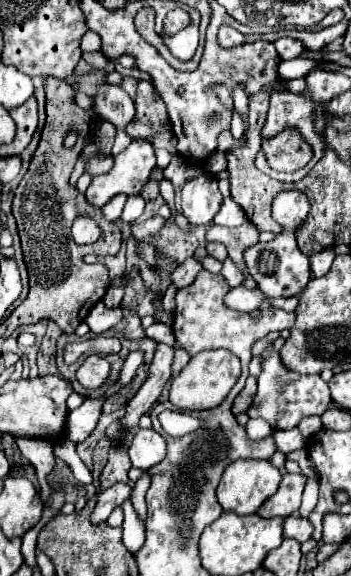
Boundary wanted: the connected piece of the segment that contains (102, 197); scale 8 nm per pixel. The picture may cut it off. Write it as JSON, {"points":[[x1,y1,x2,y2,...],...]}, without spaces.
{"points":[[144,138,132,140,132,144,122,154,114,156,114,168,108,174,92,178,92,184,86,190,88,202,100,208,120,192,138,194,146,184,154,164,156,156,152,144]]}

